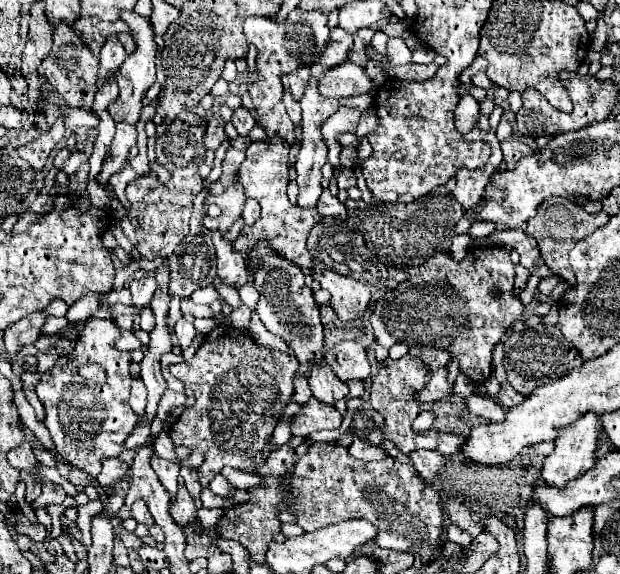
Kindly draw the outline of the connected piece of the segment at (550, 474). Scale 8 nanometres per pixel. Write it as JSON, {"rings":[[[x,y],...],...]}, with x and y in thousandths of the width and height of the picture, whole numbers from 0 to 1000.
{"rings":[[[955,716],[942,720],[929,737],[919,737],[916,744],[906,744],[900,751],[900,761],[897,761],[897,782],[894,782],[894,789],[884,793],[881,803],[877,803],[874,834],[881,841],[894,841],[897,848],[910,848],[910,841],[916,841],[923,834],[932,834],[948,817],[955,817],[958,807],[961,807],[961,793],[958,789],[965,782],[968,761],[971,761],[971,747],[968,744],[971,744],[968,730]]]}

